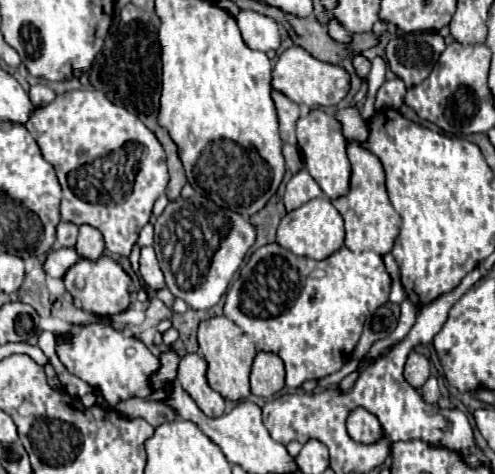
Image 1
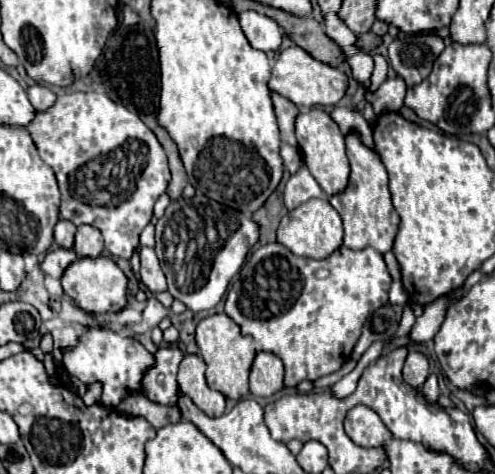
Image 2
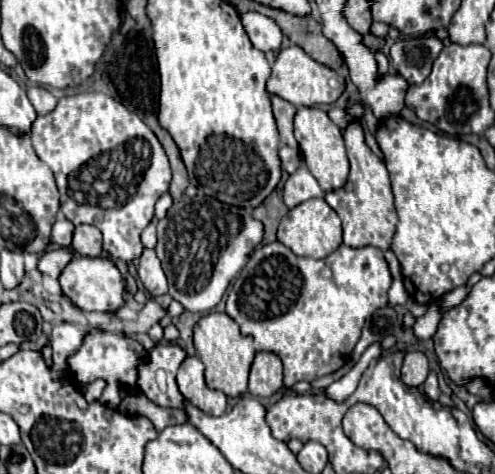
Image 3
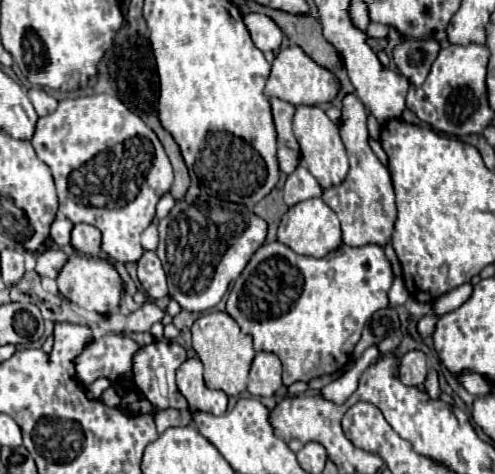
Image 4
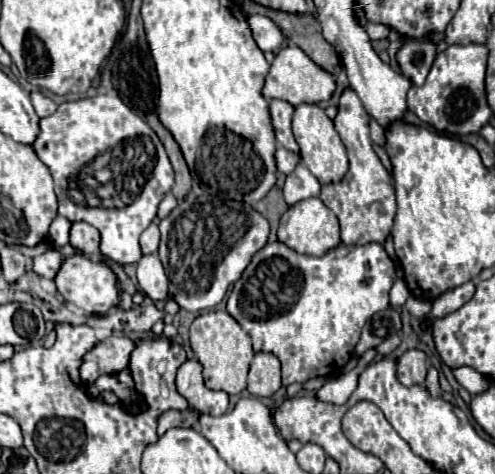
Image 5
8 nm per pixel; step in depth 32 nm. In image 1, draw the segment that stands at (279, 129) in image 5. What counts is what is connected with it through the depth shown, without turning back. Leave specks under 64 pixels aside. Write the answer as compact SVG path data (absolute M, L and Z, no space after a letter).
M278 90L272 92L272 98L274 98L278 120L280 120L280 136L284 142L296 146L296 122L300 118L300 106Z

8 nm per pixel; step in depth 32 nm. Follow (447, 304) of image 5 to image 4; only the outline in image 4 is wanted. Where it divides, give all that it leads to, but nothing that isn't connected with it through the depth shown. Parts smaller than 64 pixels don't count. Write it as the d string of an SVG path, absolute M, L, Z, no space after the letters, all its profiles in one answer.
M462 284L450 292L446 292L444 296L440 296L436 302L434 302L434 314L442 316L446 312L452 312L456 310L460 304L464 304L468 300L468 296L472 294L472 284Z

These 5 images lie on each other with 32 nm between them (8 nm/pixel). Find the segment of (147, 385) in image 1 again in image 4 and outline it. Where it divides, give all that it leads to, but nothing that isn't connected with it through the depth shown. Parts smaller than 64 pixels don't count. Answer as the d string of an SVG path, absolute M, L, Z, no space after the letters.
M106 334L106 336L102 336L102 338L94 338L94 340L90 340L86 346L84 346L84 350L74 358L74 370L76 370L76 376L78 376L78 380L84 384L84 386L88 386L88 384L92 384L96 378L100 378L100 376L104 376L104 378L108 378L110 382L112 382L112 386L110 388L106 388L104 390L104 394L102 394L102 402L106 404L106 406L118 406L120 404L120 396L118 396L118 390L116 390L116 382L120 382L120 380L134 380L134 372L132 372L132 360L134 360L134 354L140 350L140 344L138 342L134 342L132 338L128 338L128 336L118 336L118 334Z

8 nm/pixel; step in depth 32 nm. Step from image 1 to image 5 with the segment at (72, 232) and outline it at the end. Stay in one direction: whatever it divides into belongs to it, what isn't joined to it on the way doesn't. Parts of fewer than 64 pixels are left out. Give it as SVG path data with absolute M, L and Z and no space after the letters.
M56 216L52 226L50 226L50 240L54 246L64 246L68 244L68 236L70 236L70 226L72 222L64 216Z

